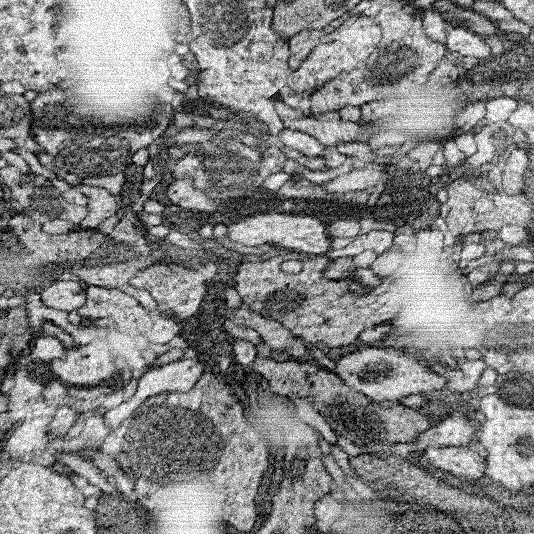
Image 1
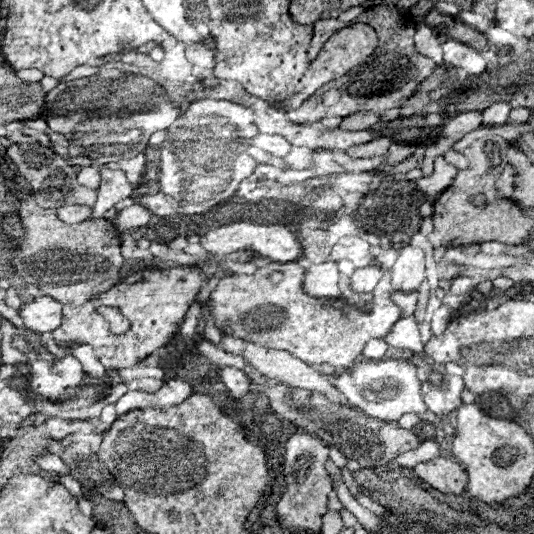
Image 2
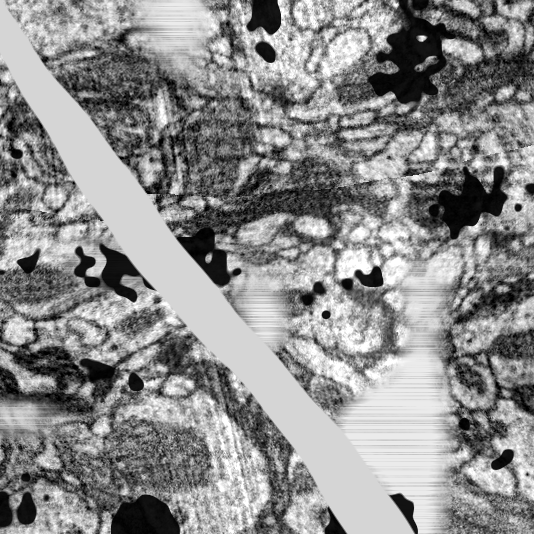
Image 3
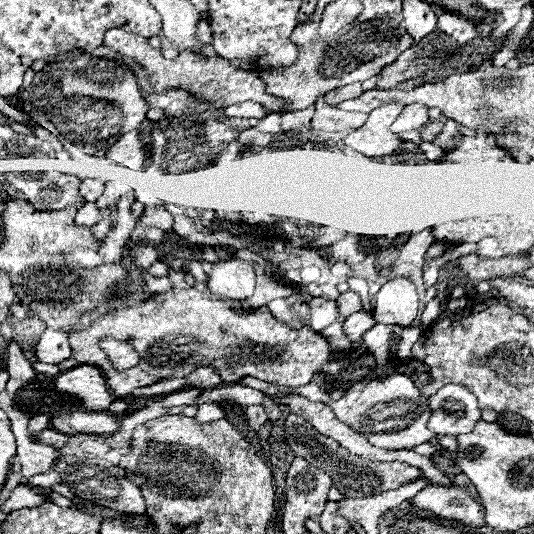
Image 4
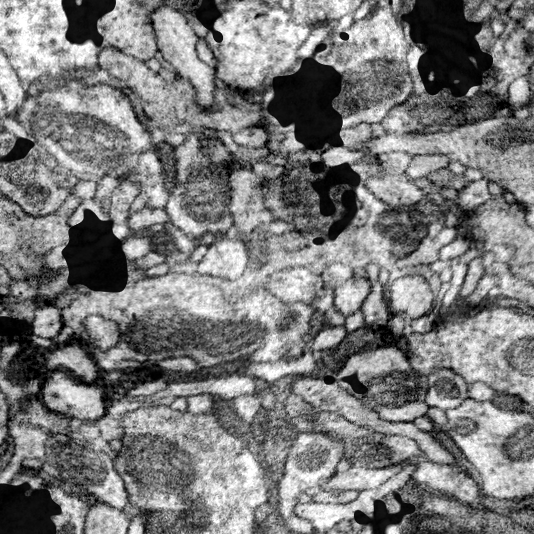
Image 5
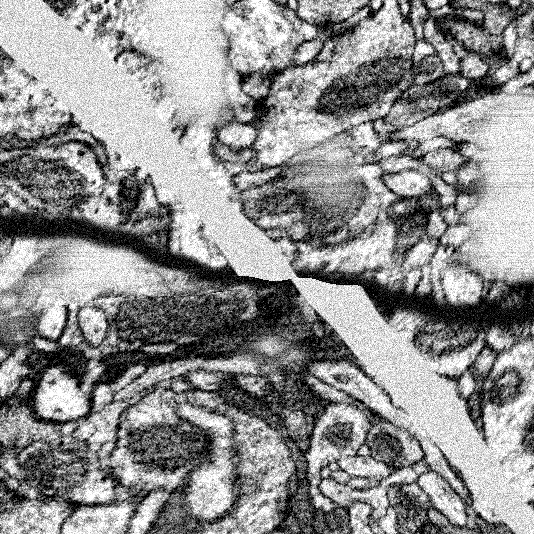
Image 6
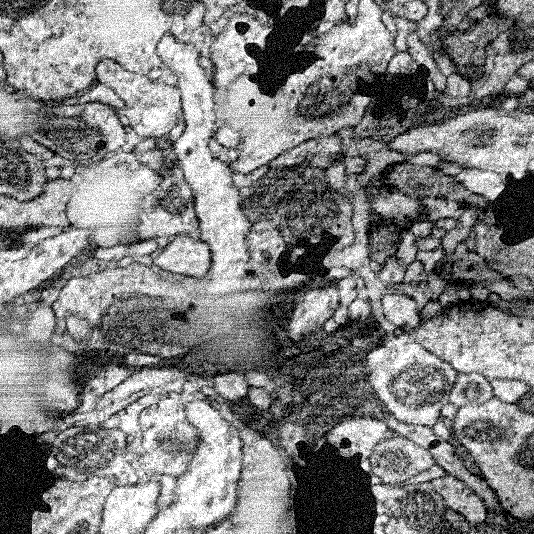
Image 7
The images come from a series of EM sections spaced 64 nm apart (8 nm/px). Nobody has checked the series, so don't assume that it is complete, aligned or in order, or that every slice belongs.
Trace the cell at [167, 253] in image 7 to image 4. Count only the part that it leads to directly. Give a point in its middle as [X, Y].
[236, 280]

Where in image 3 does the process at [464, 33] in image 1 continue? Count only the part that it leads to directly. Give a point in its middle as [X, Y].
[470, 53]

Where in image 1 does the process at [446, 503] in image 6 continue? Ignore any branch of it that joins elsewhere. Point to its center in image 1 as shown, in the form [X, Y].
[464, 464]

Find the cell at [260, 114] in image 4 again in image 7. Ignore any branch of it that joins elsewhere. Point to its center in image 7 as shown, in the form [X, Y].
[229, 137]

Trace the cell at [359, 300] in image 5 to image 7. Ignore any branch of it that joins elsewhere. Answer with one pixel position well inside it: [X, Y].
[312, 312]

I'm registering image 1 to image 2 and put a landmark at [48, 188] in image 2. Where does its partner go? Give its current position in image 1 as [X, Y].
[33, 204]

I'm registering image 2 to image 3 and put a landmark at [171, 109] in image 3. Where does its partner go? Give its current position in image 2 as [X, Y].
[158, 120]

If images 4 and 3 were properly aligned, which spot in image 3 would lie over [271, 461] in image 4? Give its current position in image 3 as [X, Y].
[267, 446]

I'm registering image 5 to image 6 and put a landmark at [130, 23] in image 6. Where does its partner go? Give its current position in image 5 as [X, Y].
[113, 23]

